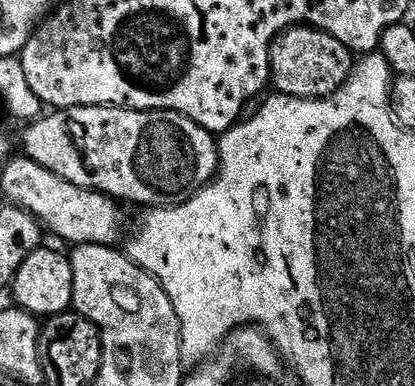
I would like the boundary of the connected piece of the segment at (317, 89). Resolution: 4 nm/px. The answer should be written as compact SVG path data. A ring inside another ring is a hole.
M287 28L270 45L270 79L273 91L292 98L319 100L331 96L350 77L355 63L355 53L349 52L344 42L336 42L332 34L318 28Z

